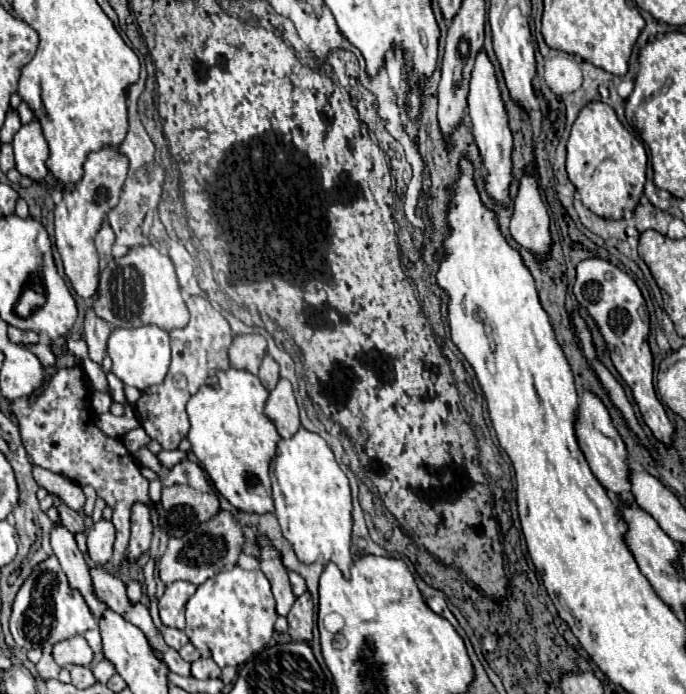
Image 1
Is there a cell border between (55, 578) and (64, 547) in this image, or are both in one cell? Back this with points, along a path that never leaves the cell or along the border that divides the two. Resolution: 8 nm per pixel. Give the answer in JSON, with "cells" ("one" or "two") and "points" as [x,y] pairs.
{"cells":"two","points":[[53,553],[58,558],[70,586],[82,593],[86,604],[94,613],[94,616],[97,617]]}

